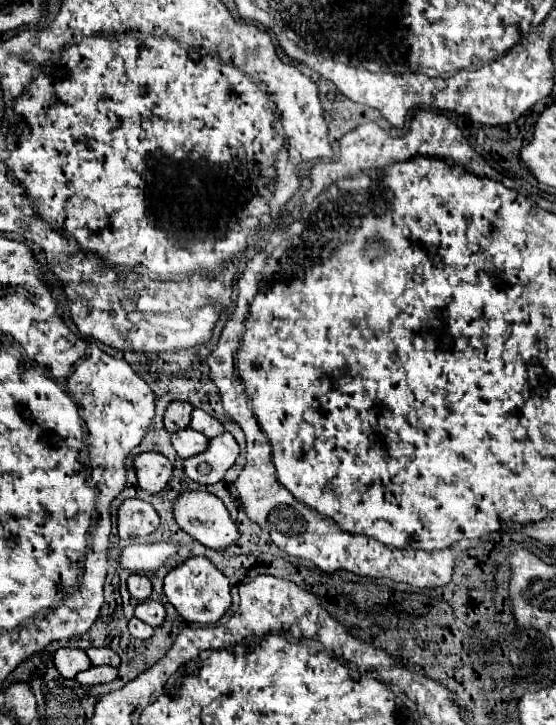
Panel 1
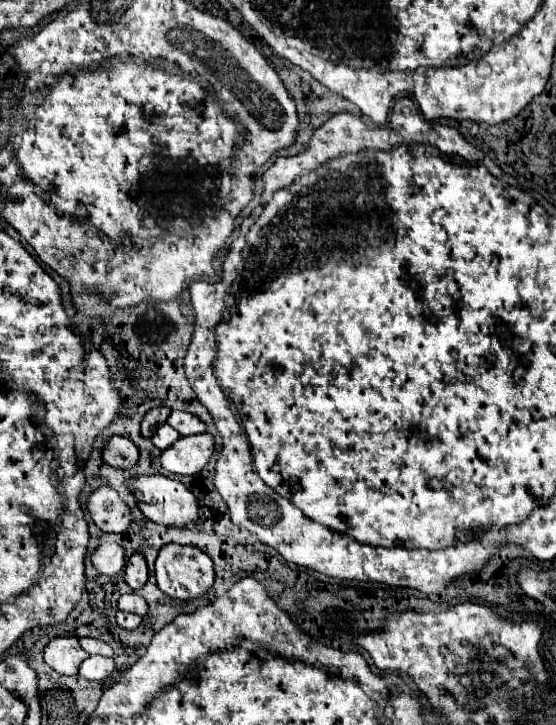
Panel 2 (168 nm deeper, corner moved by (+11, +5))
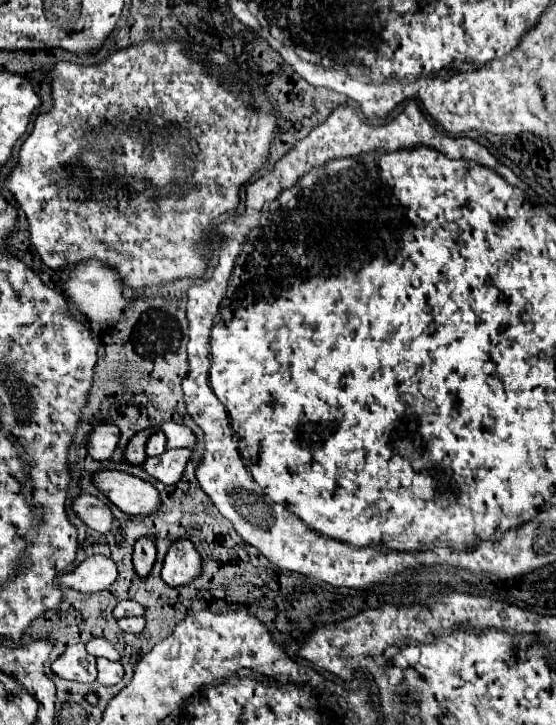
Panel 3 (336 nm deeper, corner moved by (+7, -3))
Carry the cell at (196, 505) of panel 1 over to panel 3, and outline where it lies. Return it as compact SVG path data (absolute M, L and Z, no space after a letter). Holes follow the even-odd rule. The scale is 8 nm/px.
M100 471L94 475L94 485L124 513L150 517L158 513L162 499L160 491L140 477L122 471Z

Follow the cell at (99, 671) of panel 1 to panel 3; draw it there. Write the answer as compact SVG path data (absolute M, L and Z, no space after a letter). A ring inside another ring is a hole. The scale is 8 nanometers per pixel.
M98 659L98 683L100 685L116 685L124 675L122 665L116 661L108 661L108 659Z

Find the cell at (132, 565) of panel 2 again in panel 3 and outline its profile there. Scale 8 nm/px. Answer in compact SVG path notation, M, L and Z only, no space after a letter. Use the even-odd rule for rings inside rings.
M142 537L134 545L134 569L140 579L146 579L146 575L152 571L156 559L156 543L152 537Z

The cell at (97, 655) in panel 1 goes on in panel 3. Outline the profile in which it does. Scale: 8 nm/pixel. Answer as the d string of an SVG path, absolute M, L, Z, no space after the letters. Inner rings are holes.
M92 639L92 641L88 641L86 643L86 649L88 649L88 653L90 655L94 655L94 657L106 657L106 659L110 659L110 661L118 661L118 653L116 653L116 649L106 641L106 639Z

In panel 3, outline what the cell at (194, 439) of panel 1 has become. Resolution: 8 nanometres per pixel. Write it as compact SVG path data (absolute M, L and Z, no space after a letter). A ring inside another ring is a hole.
M158 431L158 433L154 433L148 439L148 443L146 443L146 455L154 457L154 455L160 455L164 451L166 451L166 437L164 437L162 431Z

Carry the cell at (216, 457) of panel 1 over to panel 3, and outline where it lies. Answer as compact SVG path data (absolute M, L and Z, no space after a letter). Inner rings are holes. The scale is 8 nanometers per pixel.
M168 449L162 455L148 457L144 461L144 469L164 485L176 485L182 479L182 473L190 459L192 449Z

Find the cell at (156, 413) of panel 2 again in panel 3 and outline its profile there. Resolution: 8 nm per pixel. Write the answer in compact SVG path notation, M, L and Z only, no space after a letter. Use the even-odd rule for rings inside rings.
M158 425L156 427L152 427L152 429L144 429L144 431L140 431L140 433L136 433L132 439L130 439L130 443L128 443L128 447L126 447L126 453L124 453L124 457L126 457L126 461L128 463L144 463L144 459L146 459L146 441L148 441L148 437L156 431L156 429L160 429Z

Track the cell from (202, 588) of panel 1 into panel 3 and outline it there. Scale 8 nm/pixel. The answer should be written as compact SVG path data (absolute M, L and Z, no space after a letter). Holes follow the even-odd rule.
M188 539L172 543L162 567L164 583L170 587L182 587L200 577L200 573L202 573L202 557L194 549L194 545Z

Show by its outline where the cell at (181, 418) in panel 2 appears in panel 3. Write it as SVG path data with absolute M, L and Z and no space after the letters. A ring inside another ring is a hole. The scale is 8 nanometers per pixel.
M166 421L164 425L160 425L160 429L164 431L166 439L168 439L168 449L176 449L176 447L196 447L196 435L182 423L174 423L174 421Z

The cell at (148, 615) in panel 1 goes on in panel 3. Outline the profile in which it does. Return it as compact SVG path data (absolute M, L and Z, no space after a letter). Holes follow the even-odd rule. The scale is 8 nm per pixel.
M120 601L114 607L114 617L122 619L122 617L136 617L136 615L144 615L144 607L136 601Z

